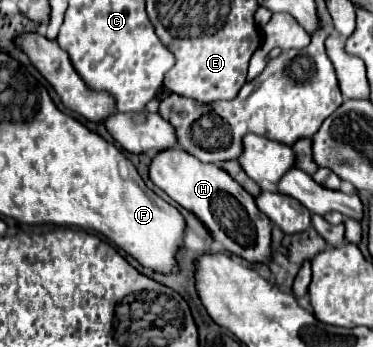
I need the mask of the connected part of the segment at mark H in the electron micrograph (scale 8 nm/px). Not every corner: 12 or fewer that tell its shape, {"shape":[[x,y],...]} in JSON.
{"shape":[[175,147],[149,179],[215,243],[271,257],[271,221],[223,167]]}

